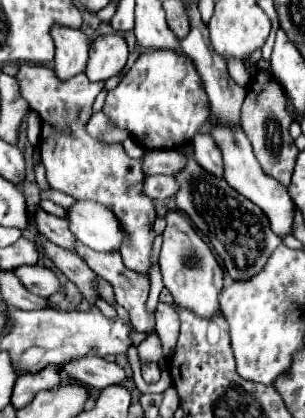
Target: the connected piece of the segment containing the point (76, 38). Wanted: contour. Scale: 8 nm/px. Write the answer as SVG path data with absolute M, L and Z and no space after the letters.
M54 27L52 37L56 45L56 57L54 57L56 77L68 81L74 75L84 73L90 51L90 43L84 31L70 27Z

